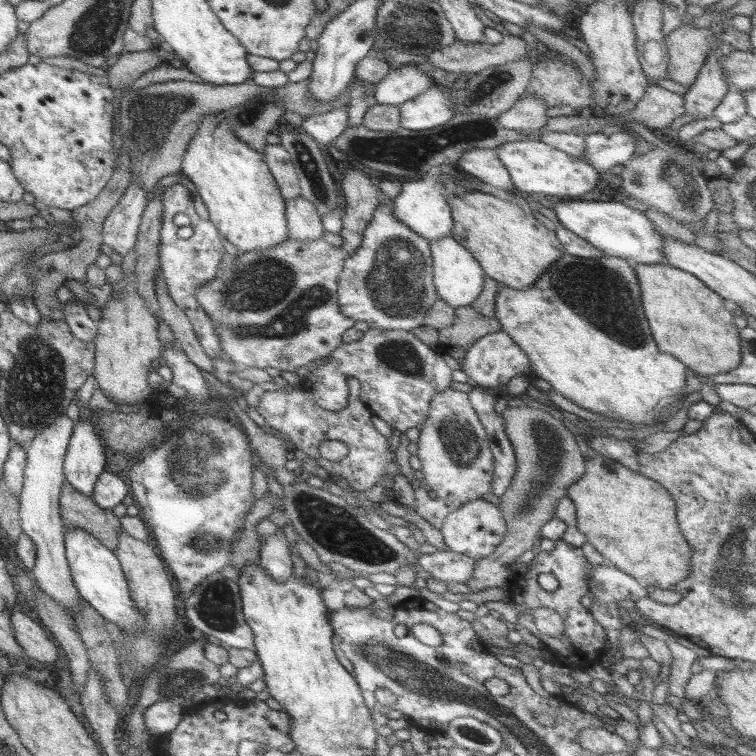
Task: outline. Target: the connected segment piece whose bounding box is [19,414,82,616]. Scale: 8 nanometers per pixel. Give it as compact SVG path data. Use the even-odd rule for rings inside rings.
M60 415L56 418L56 422L52 426L41 430L40 434L30 442L26 448L26 465L23 473L22 492L19 498L19 521L21 524L21 532L32 539L36 545L36 560L34 567L29 570L32 581L36 583L51 599L57 600L61 605L65 606L67 613L72 616L75 613L75 608L79 605L79 600L82 599L74 583L69 570L69 564L65 555L65 526L63 518L60 514L59 498L62 493L62 487L66 484L63 470L64 456L72 437L74 430L74 422L66 415Z

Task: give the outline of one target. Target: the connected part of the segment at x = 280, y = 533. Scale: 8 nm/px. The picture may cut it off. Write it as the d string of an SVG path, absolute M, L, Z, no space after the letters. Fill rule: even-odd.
M282 528L276 530L274 534L266 536L263 540L260 547L260 566L278 584L286 582L293 576L290 543Z

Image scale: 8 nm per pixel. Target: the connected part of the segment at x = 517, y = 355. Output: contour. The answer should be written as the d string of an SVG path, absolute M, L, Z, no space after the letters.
M504 331L485 334L479 338L464 355L462 370L467 374L470 383L482 388L497 388L507 384L511 378L524 376L532 377L529 360L524 351Z

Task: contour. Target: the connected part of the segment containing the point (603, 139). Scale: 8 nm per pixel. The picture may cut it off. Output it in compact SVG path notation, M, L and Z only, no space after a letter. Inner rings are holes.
M628 131L613 134L585 134L585 157L582 158L598 172L608 170L618 164L625 164L635 154L635 140Z

